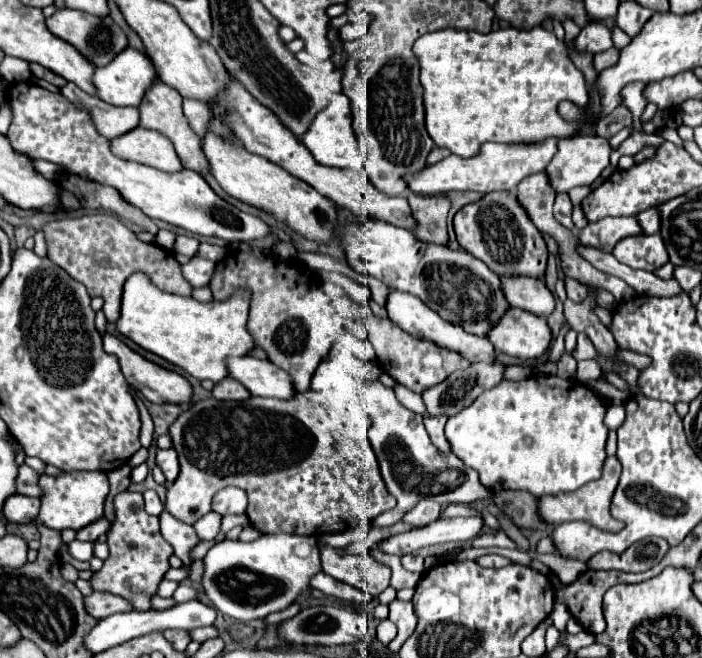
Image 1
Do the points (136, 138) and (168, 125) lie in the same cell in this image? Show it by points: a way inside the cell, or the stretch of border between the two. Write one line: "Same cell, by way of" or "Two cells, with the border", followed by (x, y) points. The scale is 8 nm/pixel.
Two cells, with the border (139, 125), (158, 131), (166, 136), (167, 139), (170, 139), (183, 169)

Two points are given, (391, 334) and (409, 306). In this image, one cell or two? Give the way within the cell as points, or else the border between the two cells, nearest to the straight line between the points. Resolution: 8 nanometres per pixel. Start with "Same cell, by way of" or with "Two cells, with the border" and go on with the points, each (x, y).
Two cells, with the border (389, 318), (402, 328), (404, 332), (408, 332), (413, 337), (430, 341), (439, 347), (457, 352), (457, 355), (463, 356), (469, 361)

